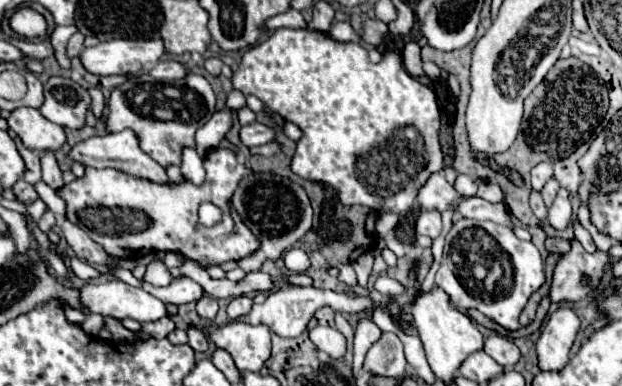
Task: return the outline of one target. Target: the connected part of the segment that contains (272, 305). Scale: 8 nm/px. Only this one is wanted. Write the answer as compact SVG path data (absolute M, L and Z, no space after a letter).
M287 287L287 289L277 289L277 291L269 293L267 301L263 305L253 305L251 313L241 317L239 321L245 321L249 325L259 325L259 323L267 325L271 329L271 333L275 333L279 337L297 337L297 335L301 335L301 331L307 329L307 323L311 321L313 313L323 305L329 305L333 311L343 311L343 313L361 313L361 311L375 307L375 303L369 295L349 297L347 293L337 293L337 291L329 291L329 289L317 289L317 287Z

